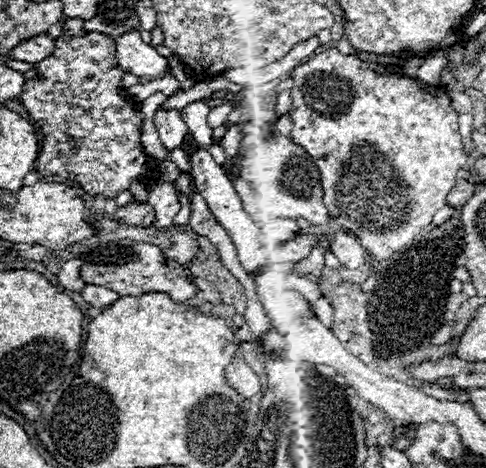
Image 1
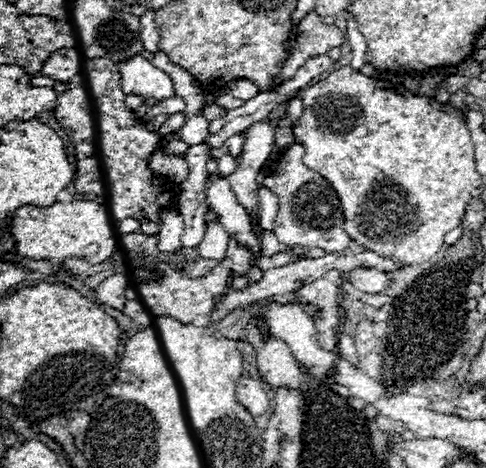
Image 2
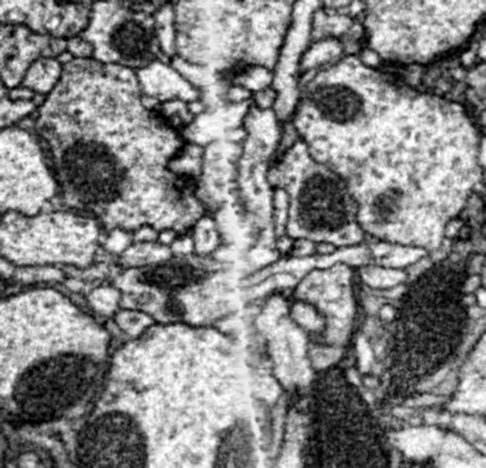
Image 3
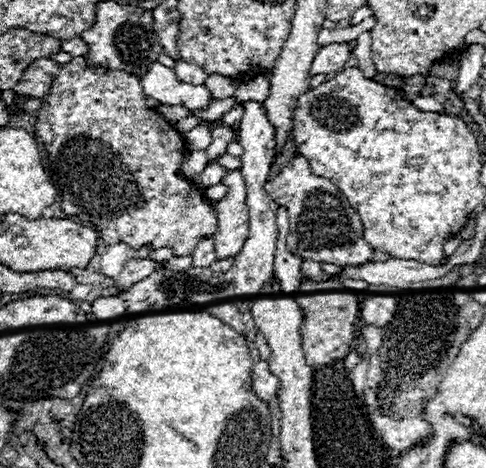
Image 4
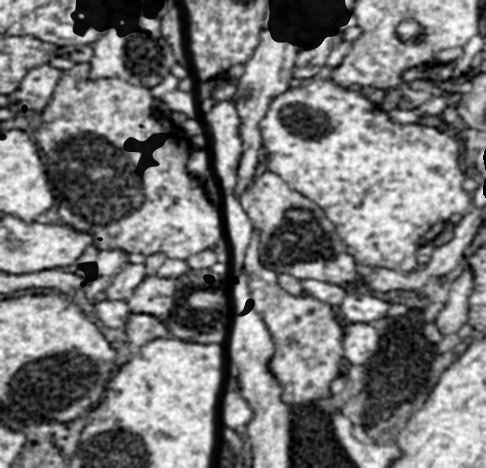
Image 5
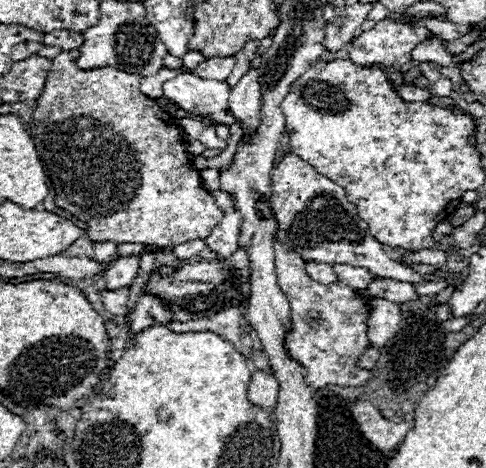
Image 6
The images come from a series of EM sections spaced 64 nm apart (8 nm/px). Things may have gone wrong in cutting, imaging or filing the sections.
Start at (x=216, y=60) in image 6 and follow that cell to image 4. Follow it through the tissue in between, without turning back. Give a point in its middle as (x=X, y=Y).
(x=221, y=88)

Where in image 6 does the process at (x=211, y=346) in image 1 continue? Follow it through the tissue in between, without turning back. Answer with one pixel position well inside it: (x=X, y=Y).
(x=175, y=417)

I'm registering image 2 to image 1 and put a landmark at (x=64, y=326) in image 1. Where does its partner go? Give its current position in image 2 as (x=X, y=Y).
(x=100, y=342)

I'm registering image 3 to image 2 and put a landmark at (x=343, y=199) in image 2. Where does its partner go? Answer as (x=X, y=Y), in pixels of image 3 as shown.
(x=350, y=192)

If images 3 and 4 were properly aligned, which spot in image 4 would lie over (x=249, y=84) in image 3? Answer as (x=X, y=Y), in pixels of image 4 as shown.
(x=251, y=99)

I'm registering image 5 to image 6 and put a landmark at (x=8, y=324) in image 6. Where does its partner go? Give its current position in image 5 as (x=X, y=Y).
(x=4, y=336)

